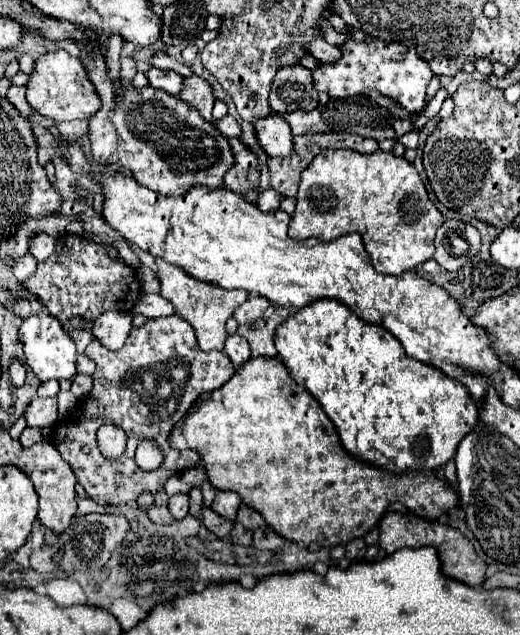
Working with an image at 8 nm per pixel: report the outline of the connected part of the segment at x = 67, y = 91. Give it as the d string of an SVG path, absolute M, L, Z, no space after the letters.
M66 50L46 52L34 62L34 72L26 84L26 100L28 104L46 118L56 122L70 122L78 118L90 118L100 110L100 98L86 76L82 62L70 56Z

